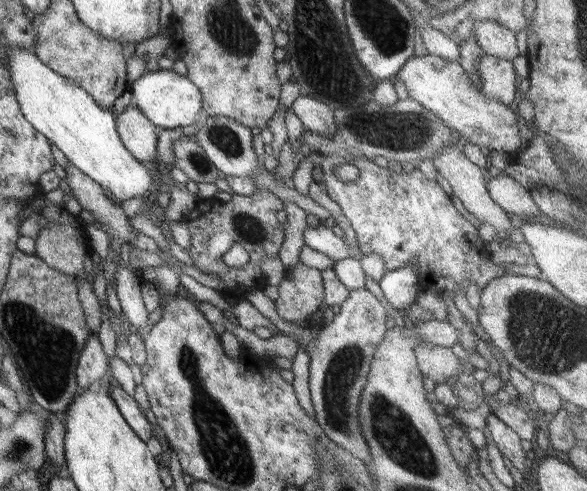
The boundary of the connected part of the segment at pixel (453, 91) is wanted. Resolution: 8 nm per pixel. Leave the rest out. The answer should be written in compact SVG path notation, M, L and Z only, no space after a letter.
M431 54L407 59L396 74L407 90L407 95L422 108L437 115L457 135L459 142L467 141L477 147L512 155L515 159L522 149L522 139L517 128L518 115L511 108L485 96L482 88L473 85L456 61Z

